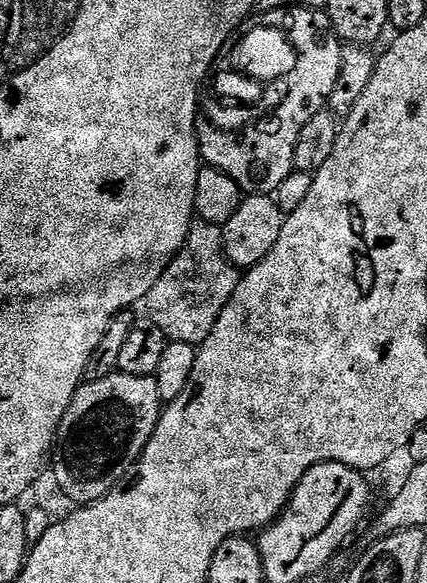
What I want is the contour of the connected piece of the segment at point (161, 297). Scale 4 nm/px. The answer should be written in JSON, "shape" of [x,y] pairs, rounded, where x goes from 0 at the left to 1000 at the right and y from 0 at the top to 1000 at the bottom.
{"shape":[[[454,383],[422,432],[396,449],[386,468],[363,484],[335,516],[347,547],[398,585],[468,593],[494,573],[513,539],[550,504],[560,479],[557,461],[527,443],[522,398],[506,384]]]}

